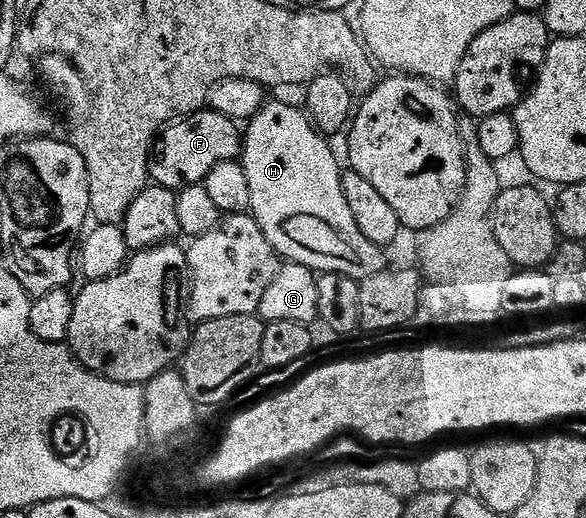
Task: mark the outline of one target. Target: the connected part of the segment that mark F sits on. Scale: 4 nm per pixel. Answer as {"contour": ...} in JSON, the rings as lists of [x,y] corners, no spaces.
{"contour":[[[203,110],[194,112],[190,116],[184,116],[180,120],[162,129],[150,157],[150,180],[157,187],[181,189],[187,184],[200,184],[206,181],[208,174],[220,166],[220,162],[238,160],[242,154],[243,133],[235,121],[230,120],[224,114]]]}

